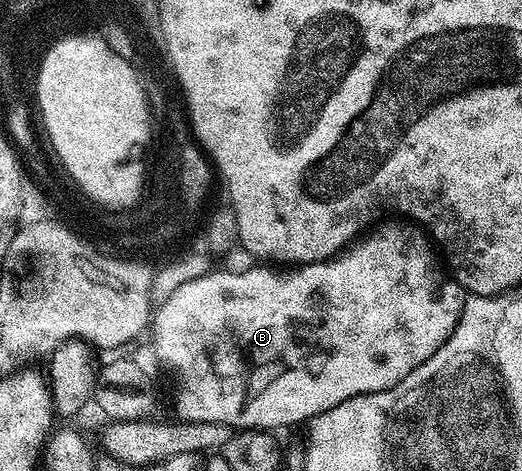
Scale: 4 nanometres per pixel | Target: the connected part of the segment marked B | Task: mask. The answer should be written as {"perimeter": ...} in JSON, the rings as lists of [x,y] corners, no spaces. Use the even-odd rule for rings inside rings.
{"perimeter":[[[385,219],[374,224],[368,232],[358,236],[352,244],[327,261],[316,261],[310,265],[296,267],[265,268],[269,269],[254,267],[249,271],[243,271],[241,275],[224,271],[209,272],[205,277],[183,283],[174,293],[160,302],[161,307],[158,311],[156,308],[151,321],[153,349],[157,352],[158,359],[173,369],[174,375],[177,376],[176,416],[180,420],[223,423],[235,431],[243,429],[278,431],[277,429],[283,428],[284,425],[297,425],[300,421],[308,423],[323,411],[331,411],[331,407],[339,407],[339,403],[355,395],[387,391],[403,379],[407,379],[407,375],[411,375],[415,367],[427,363],[427,359],[431,359],[431,355],[435,355],[435,351],[439,351],[439,347],[447,343],[447,339],[459,323],[467,296],[461,284],[453,280],[443,268],[430,238],[416,224],[405,219]]]}

